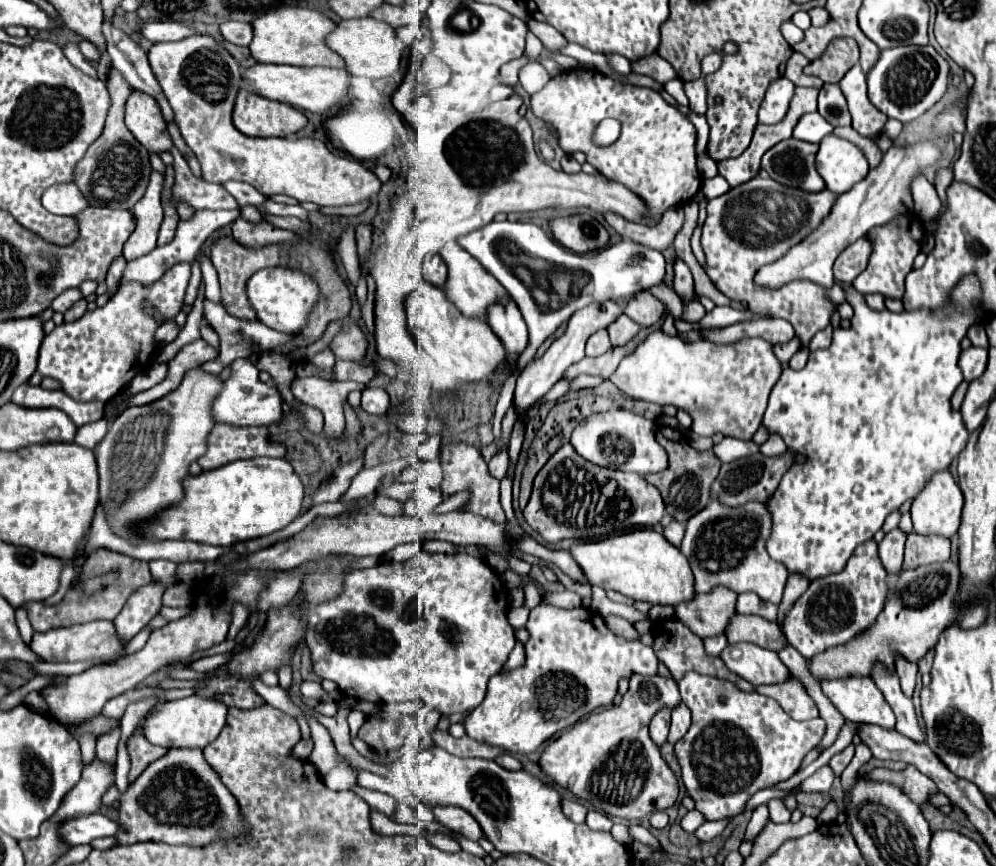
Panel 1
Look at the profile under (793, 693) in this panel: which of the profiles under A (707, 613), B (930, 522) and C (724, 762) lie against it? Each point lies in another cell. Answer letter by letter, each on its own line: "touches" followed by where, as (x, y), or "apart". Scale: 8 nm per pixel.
A: apart
B: apart
C: touches (783, 708)

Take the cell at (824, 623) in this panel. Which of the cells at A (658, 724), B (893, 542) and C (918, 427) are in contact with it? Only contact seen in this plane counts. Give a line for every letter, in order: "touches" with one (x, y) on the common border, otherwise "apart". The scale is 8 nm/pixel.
A: apart
B: touches (881, 562)
C: touches (845, 562)

